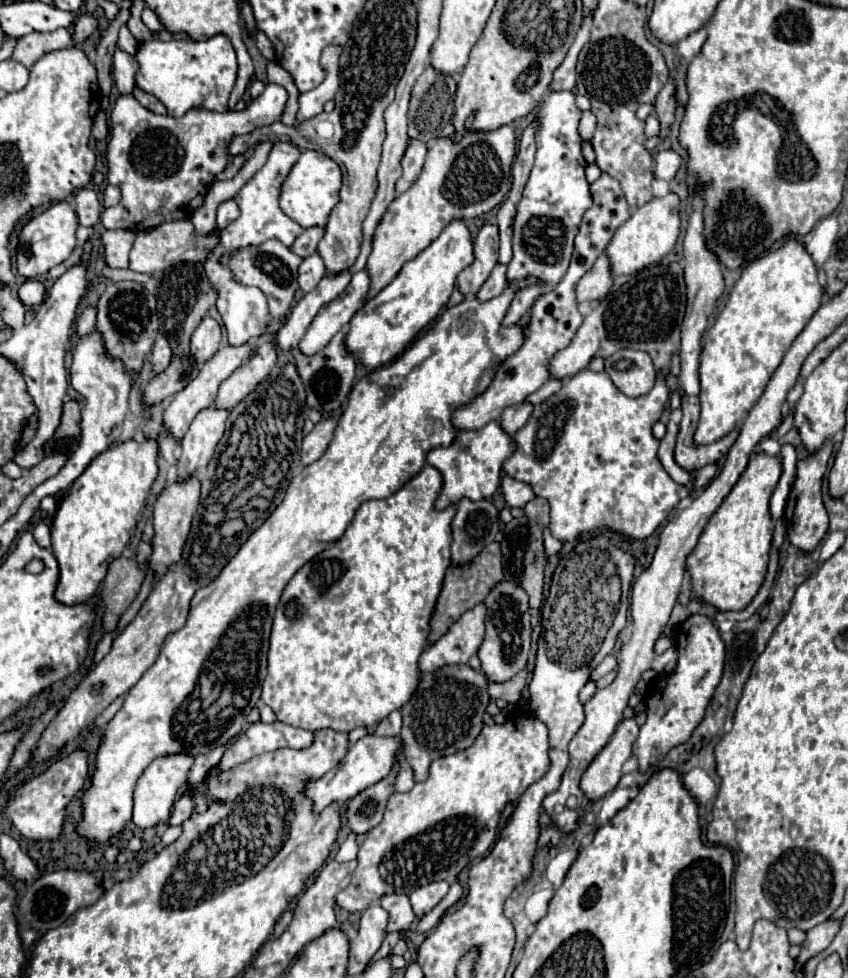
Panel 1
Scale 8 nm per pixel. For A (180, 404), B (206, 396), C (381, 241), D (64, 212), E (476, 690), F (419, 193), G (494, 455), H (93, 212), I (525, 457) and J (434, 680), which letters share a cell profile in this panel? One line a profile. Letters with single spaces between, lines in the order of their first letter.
A B
C F
D
E J
G
H
I

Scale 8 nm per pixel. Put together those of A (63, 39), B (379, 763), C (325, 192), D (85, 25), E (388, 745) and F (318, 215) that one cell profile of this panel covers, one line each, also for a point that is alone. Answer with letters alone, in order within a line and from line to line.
A
B E
C F
D

